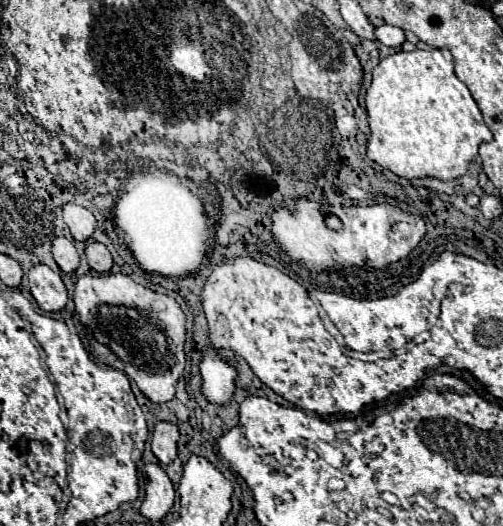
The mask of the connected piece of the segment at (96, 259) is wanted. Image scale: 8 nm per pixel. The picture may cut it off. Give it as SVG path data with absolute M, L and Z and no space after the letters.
M91 240L85 248L85 256L87 256L87 262L93 270L97 272L109 272L111 266L113 266L113 258L109 254L109 250L101 244L101 242L95 242Z

